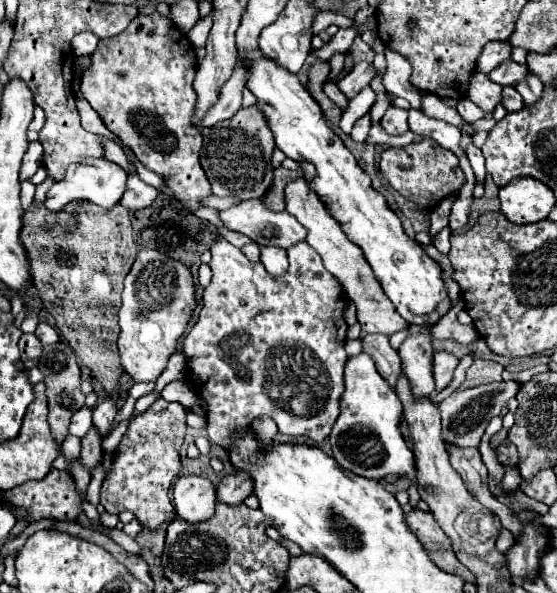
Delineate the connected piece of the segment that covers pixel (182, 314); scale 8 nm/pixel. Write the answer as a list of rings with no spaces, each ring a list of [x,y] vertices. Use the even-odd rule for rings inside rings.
[[[144,248],[124,280],[122,308],[120,308],[120,338],[118,350],[124,370],[134,382],[156,382],[166,368],[168,358],[176,352],[176,344],[184,334],[194,308],[194,276],[182,262],[158,252]]]

